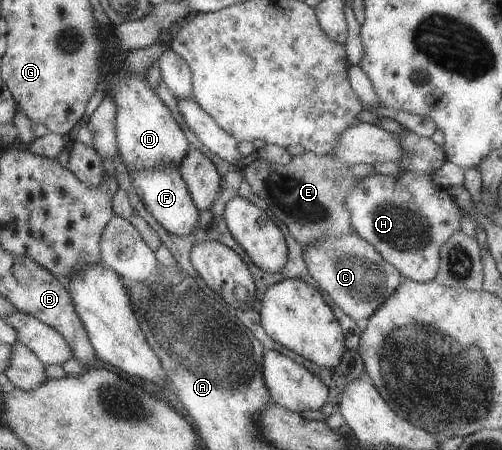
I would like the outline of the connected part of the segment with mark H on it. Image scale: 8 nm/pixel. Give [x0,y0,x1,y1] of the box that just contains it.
[343,128,465,283]

